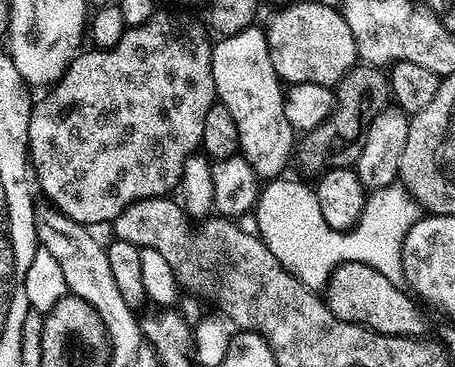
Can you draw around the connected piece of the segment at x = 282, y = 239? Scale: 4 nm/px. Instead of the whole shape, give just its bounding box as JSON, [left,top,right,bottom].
[254,177,422,292]

